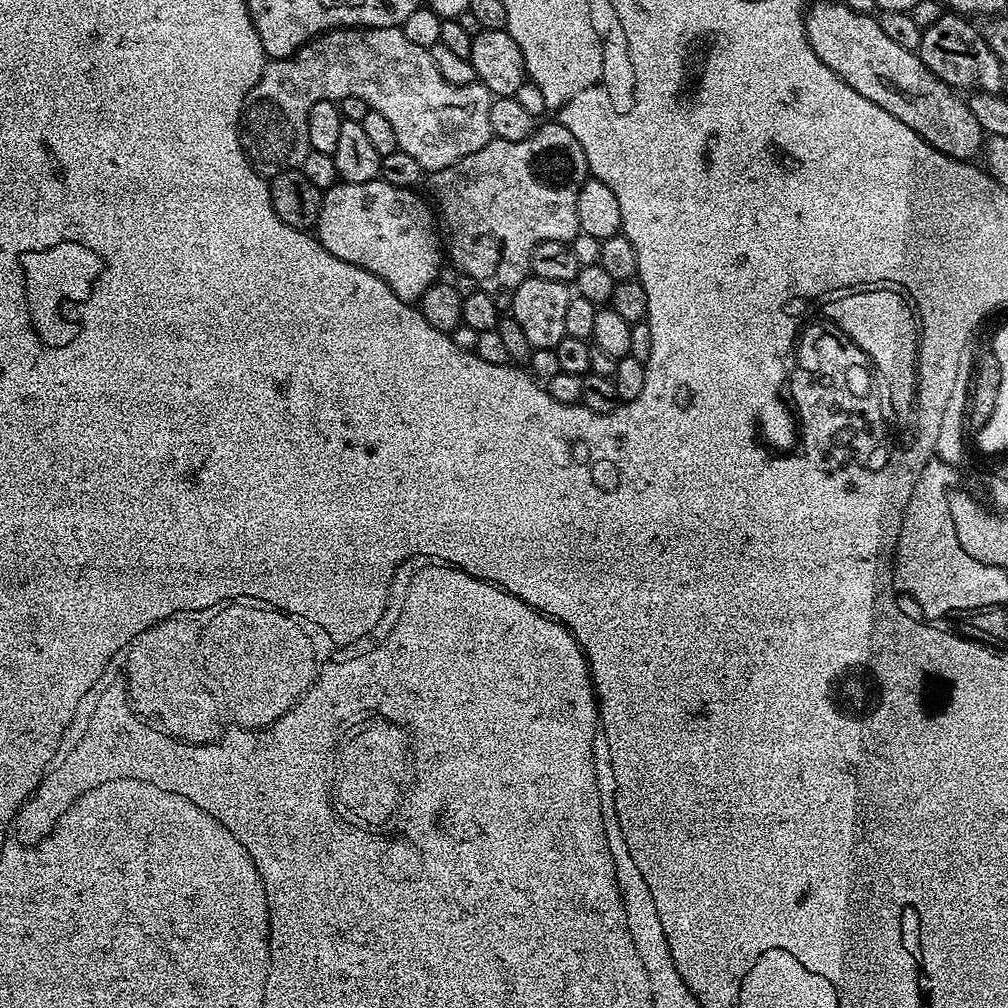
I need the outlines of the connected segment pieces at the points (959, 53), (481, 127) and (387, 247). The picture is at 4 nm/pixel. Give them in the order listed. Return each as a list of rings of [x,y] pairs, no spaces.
[[[945,14],[942,18],[938,18],[934,26],[924,29],[924,37],[918,53],[920,61],[951,88],[999,93],[1000,87],[1004,84],[1005,69],[1000,59],[992,53],[990,46],[985,42],[983,31],[972,24],[975,23],[971,19],[960,14]]]
[[[403,27],[333,28],[331,32],[322,32],[319,36],[308,41],[307,44],[302,45],[293,56],[284,56],[280,60],[269,59],[264,65],[258,82],[244,95],[244,105],[240,111],[238,127],[240,130],[240,142],[244,146],[244,153],[248,155],[248,160],[252,163],[252,167],[265,178],[277,176],[291,168],[299,168],[302,158],[306,158],[306,154],[309,151],[306,147],[306,137],[304,135],[304,119],[306,114],[310,114],[310,106],[314,106],[314,102],[322,102],[323,100],[339,102],[342,98],[350,98],[351,96],[362,98],[366,101],[371,111],[384,115],[390,121],[390,126],[394,126],[394,134],[398,137],[398,149],[410,154],[418,162],[418,166],[428,174],[442,170],[446,166],[454,166],[454,162],[466,158],[466,154],[474,154],[474,150],[482,150],[482,146],[486,146],[494,139],[490,130],[490,106],[494,97],[488,91],[487,86],[479,82],[467,84],[466,86],[450,86],[450,82],[446,82],[446,78],[442,78],[442,74],[438,74],[438,66],[434,66],[434,58],[431,51],[422,46],[414,46],[414,42],[409,42],[406,39]]]
[[[381,178],[365,184],[345,184],[338,182],[324,192],[324,201],[320,217],[314,229],[314,235],[320,244],[334,258],[342,258],[342,262],[350,262],[350,266],[358,266],[370,274],[374,274],[398,298],[409,302],[419,301],[420,295],[431,284],[437,283],[440,276],[440,256],[442,260],[442,236],[438,231],[438,220],[433,209],[424,205],[424,200],[412,188],[395,188]]]

